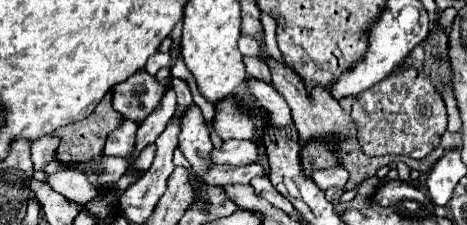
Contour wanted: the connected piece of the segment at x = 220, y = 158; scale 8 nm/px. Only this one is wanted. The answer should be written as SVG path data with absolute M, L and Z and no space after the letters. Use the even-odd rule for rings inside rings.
M226 140L222 148L214 148L210 154L212 164L244 166L258 160L258 146L252 140Z

